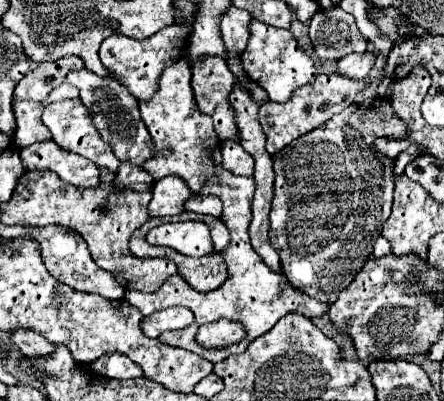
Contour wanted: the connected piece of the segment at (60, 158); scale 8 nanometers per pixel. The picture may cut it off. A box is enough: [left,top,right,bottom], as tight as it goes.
[20,141,102,187]

